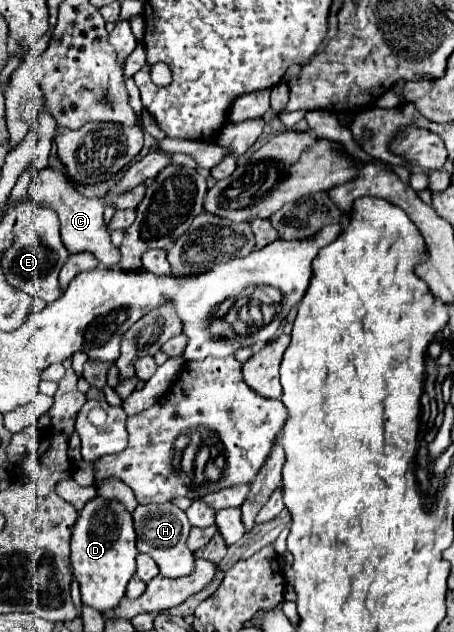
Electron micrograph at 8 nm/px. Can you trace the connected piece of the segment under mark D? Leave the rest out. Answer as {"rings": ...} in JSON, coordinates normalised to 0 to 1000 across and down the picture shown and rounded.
{"rings":[[[211,785],[198,791],[159,839],[159,902],[176,924],[181,956],[216,968],[260,959],[273,946],[278,924],[300,905],[300,845],[291,829],[291,813],[273,807],[269,797],[251,791],[229,791]]]}

